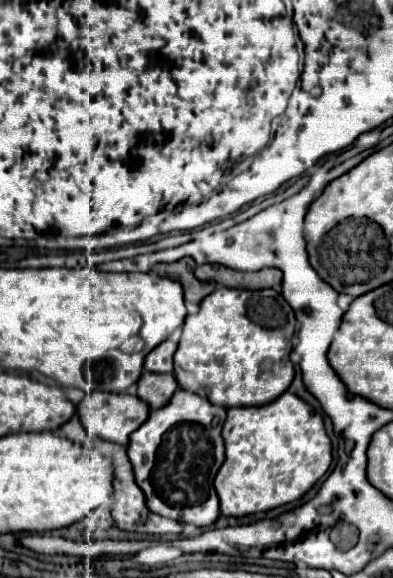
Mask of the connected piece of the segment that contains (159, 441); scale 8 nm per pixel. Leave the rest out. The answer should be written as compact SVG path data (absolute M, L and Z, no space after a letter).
M179 387L165 407L151 411L149 419L131 433L127 455L133 463L137 485L143 489L147 507L153 513L197 527L207 527L219 517L219 497L213 489L213 477L225 461L221 437L225 417L225 407L217 407L199 393Z

